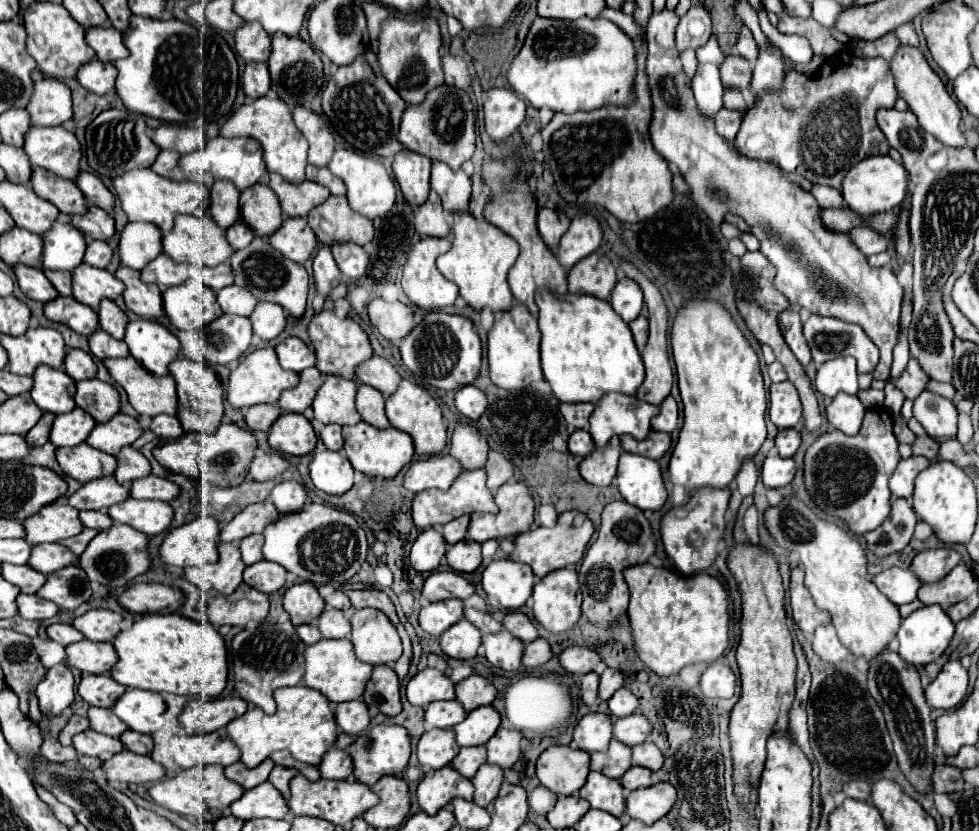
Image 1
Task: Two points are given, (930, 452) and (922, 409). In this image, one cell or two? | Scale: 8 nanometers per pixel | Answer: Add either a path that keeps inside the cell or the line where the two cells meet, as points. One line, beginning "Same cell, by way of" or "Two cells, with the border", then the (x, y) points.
Two cells, with the border (913, 417), (919, 421), (919, 424), (921, 424), (921, 426), (925, 429), (925, 432), (927, 432), (929, 436), (932, 436), (935, 439)

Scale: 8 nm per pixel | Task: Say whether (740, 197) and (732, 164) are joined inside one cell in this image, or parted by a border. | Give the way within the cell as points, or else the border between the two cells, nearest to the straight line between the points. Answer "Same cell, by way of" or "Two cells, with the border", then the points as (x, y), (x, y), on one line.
Same cell, by way of (740, 180)

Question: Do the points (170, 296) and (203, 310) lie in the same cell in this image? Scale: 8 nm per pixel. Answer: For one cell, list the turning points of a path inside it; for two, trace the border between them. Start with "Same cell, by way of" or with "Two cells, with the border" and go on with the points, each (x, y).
Same cell, by way of (187, 304)

